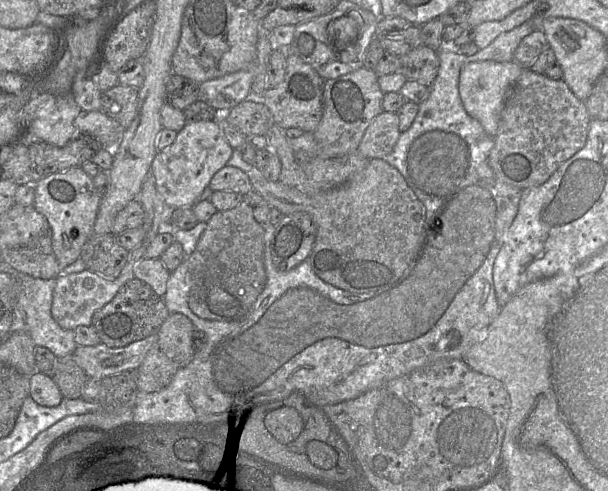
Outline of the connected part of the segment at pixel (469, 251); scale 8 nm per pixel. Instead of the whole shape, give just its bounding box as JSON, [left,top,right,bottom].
[133,21,535,422]

